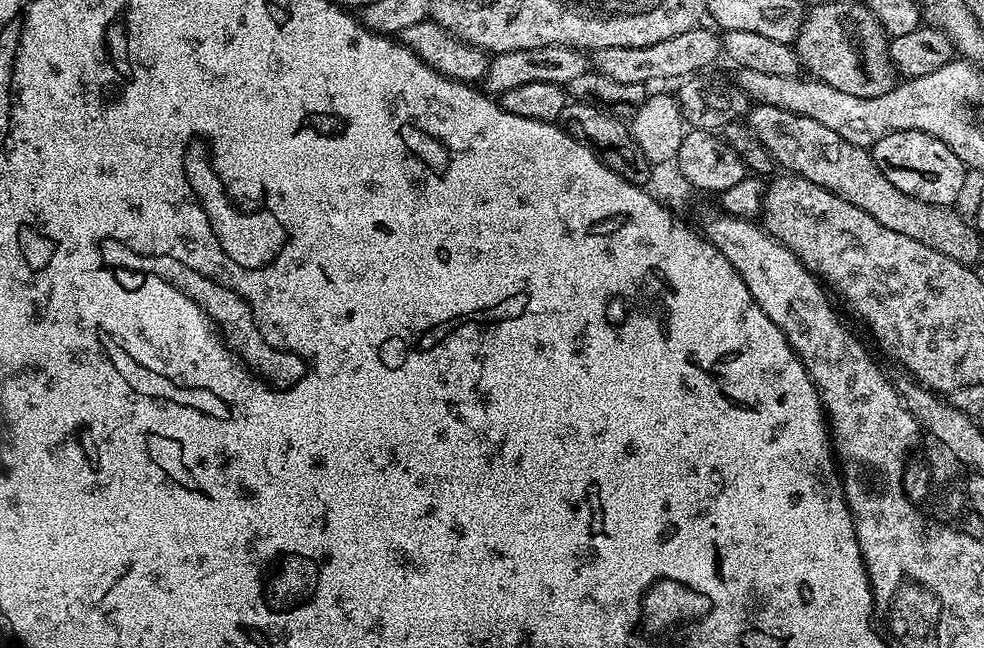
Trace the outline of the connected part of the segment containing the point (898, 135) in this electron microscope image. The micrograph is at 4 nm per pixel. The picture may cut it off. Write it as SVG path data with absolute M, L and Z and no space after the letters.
M916 130L895 131L880 138L870 151L875 164L898 190L927 204L944 207L955 205L966 184L968 169L944 142L933 135Z

